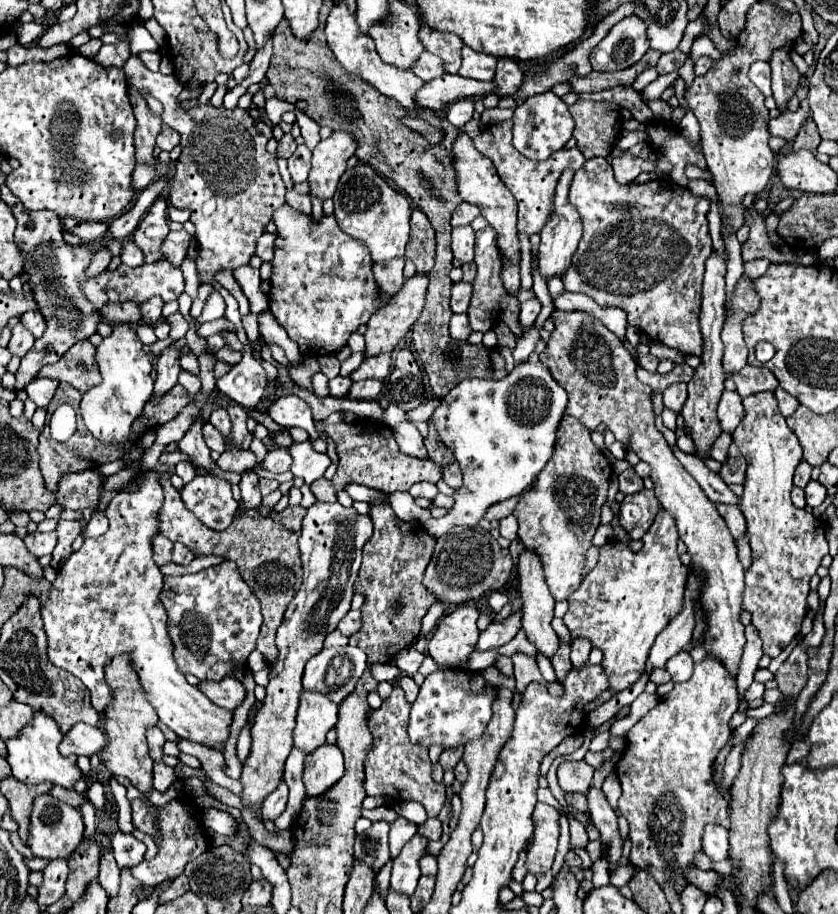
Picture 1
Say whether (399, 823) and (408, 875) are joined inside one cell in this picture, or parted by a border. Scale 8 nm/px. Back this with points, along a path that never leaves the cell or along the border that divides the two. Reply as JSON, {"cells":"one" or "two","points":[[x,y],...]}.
{"cells":"two","points":[[393,859],[398,857],[398,854],[402,851],[402,848],[417,833]]}

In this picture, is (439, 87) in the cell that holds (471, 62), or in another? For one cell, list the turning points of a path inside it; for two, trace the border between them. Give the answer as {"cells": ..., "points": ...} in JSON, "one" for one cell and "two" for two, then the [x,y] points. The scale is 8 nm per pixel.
{"cells":"two","points":[[458,73],[461,77],[473,78],[474,80],[493,81]]}

